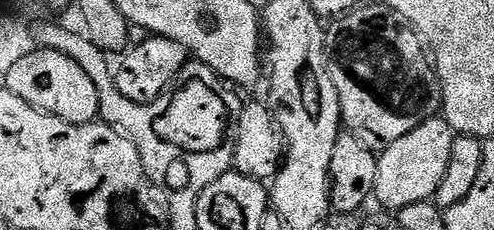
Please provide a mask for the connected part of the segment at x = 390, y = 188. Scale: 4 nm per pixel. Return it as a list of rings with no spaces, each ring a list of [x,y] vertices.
[[[439,115],[420,123],[416,131],[408,131],[404,139],[396,139],[396,143],[381,150],[374,188],[376,201],[397,211],[412,203],[431,200],[440,187],[440,179],[444,179],[444,171],[448,171],[448,155],[452,155],[455,136],[454,128]]]

